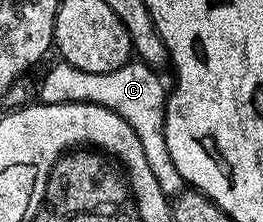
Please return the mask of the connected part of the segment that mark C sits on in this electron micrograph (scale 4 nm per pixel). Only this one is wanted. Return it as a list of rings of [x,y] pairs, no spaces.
[[[63,61],[50,68],[42,79],[36,95],[43,105],[55,105],[66,102],[92,102],[93,105],[107,106],[109,110],[116,111],[124,118],[129,126],[136,131],[140,139],[141,147],[144,149],[145,159],[152,175],[160,183],[168,199],[178,197],[185,192],[186,184],[172,157],[168,153],[167,140],[164,139],[164,119],[166,118],[166,89],[158,77],[155,68],[139,61],[129,61],[120,68],[108,72],[88,72],[72,67]]]

